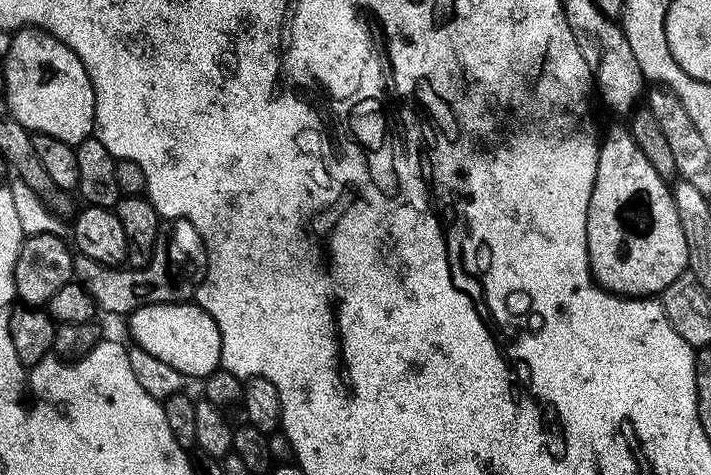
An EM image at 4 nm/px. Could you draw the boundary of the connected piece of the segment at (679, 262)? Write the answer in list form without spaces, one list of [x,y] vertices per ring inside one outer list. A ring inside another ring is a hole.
[[[627,127],[616,128],[607,137],[603,137],[600,145],[600,157],[598,158],[598,174],[596,175],[596,185],[590,198],[590,214],[588,215],[588,253],[590,254],[590,266],[592,267],[592,277],[596,279],[597,285],[605,292],[613,292],[616,296],[627,296],[629,298],[656,298],[673,286],[674,282],[688,272],[690,262],[690,246],[686,246],[686,233],[682,230],[682,212],[676,209],[676,200],[672,197],[670,184],[663,180],[662,175],[654,170],[646,154],[642,154],[642,146],[632,137],[631,131]]]

